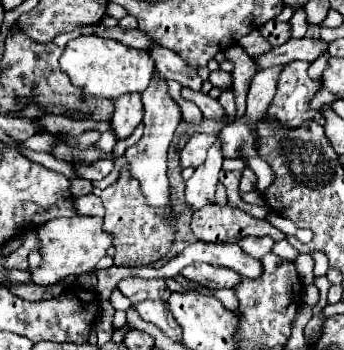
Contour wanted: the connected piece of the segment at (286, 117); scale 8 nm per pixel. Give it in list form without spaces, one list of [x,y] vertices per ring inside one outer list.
[[[291,61],[283,67],[279,75],[279,85],[271,107],[267,109],[267,119],[277,119],[283,127],[299,127],[309,119],[323,125],[319,111],[309,111],[309,101],[319,89],[319,81],[307,75],[309,63]]]

